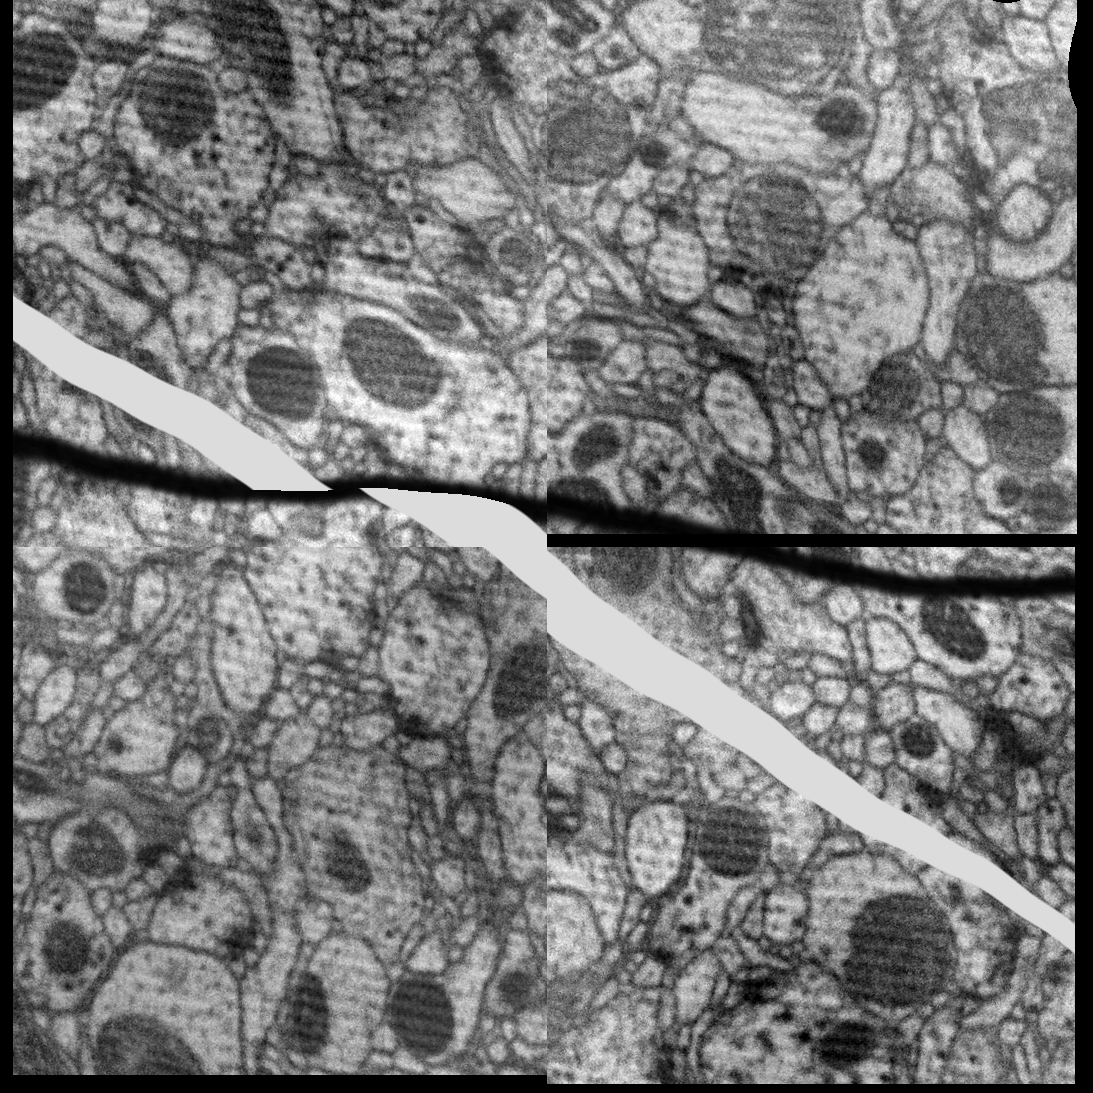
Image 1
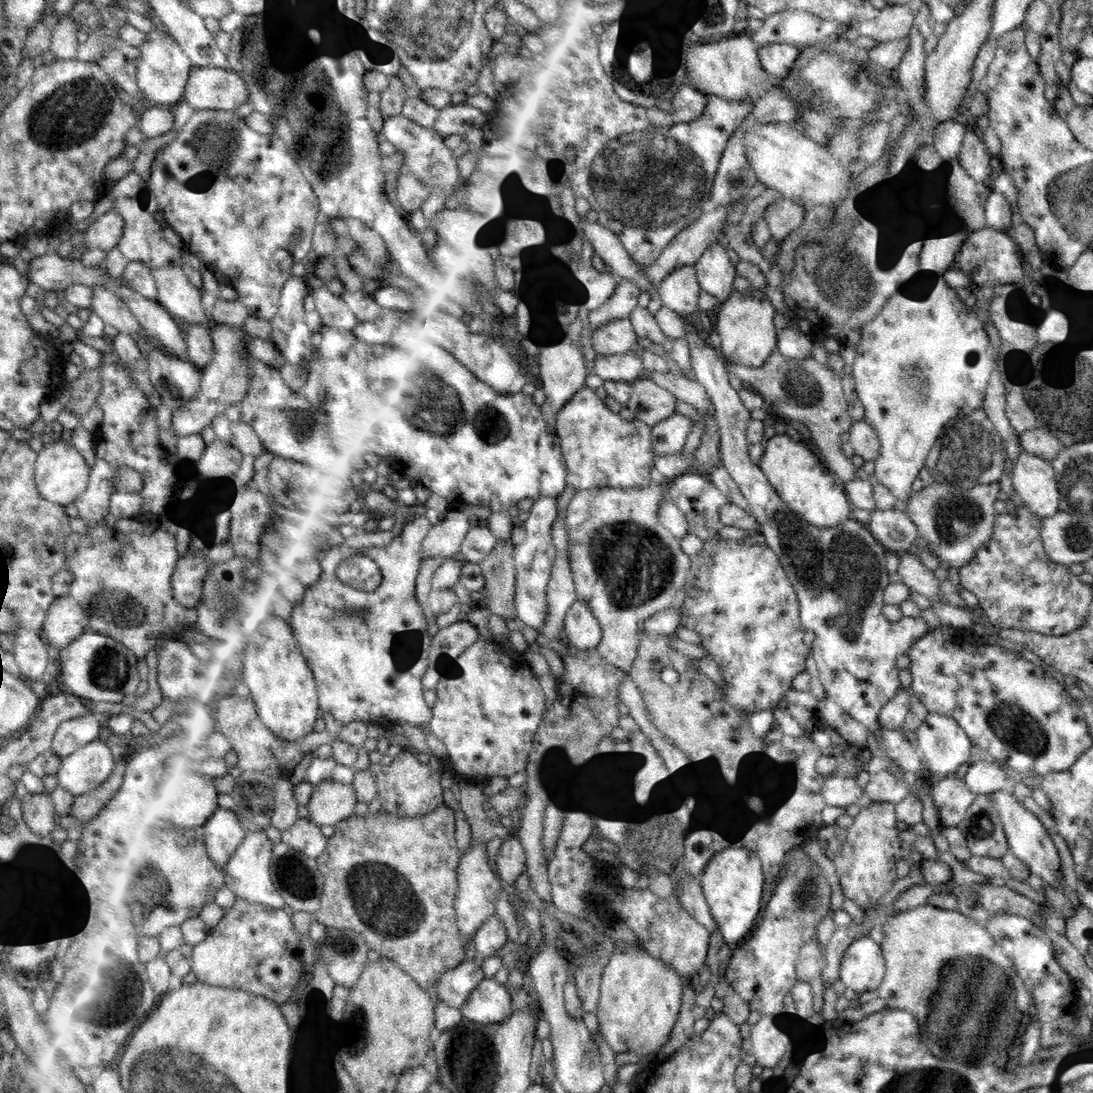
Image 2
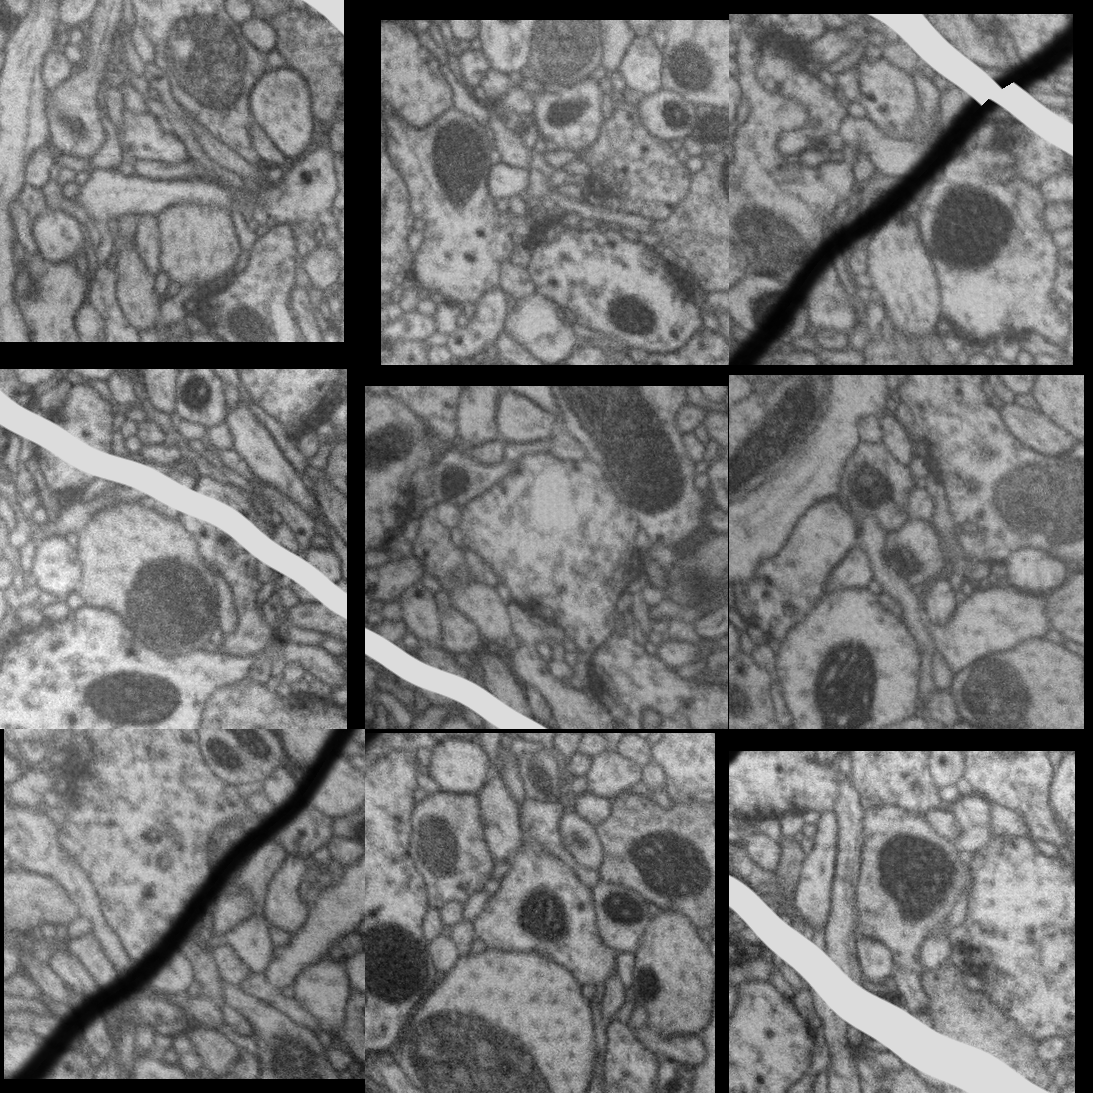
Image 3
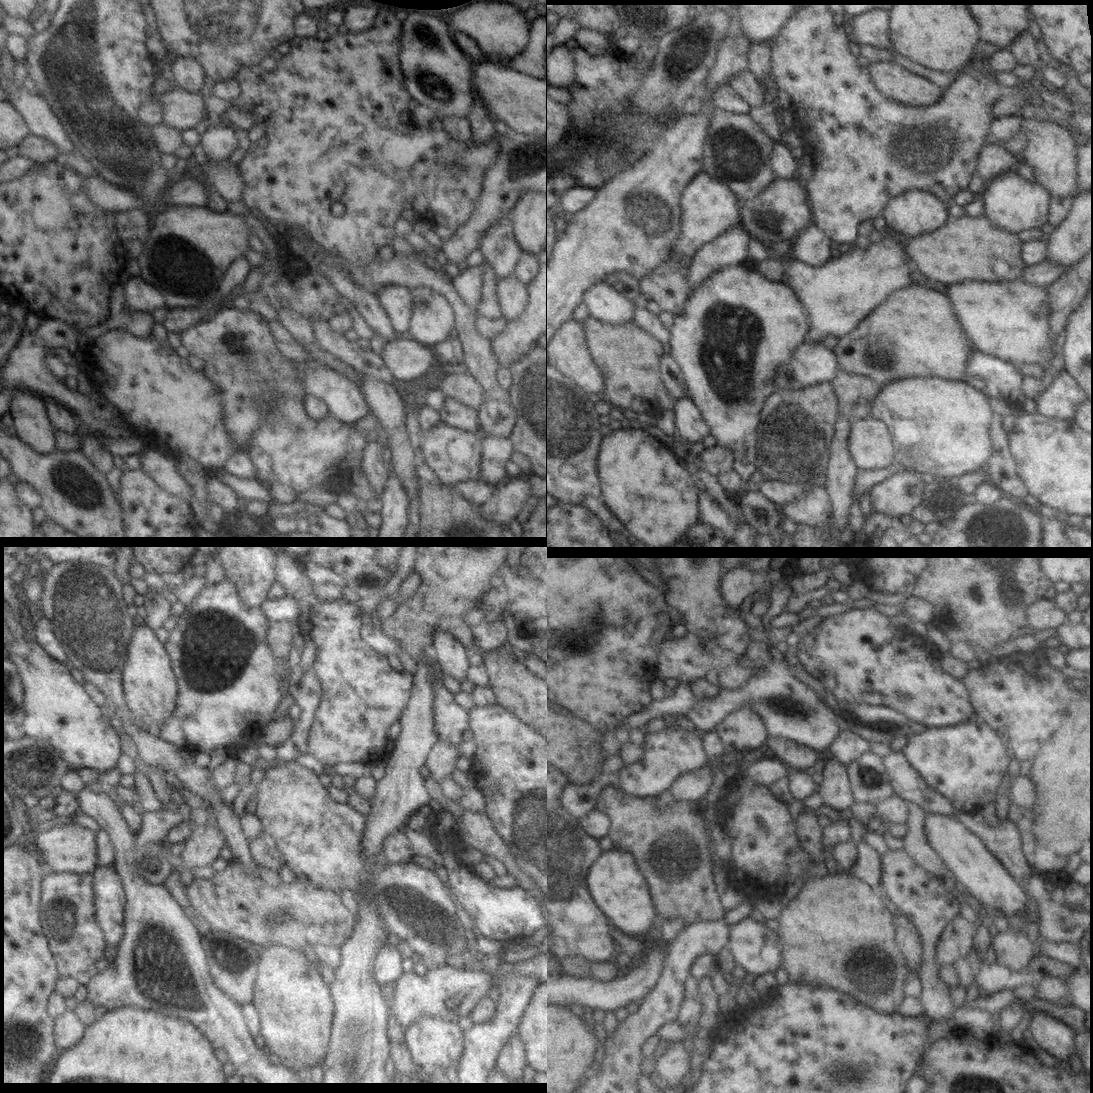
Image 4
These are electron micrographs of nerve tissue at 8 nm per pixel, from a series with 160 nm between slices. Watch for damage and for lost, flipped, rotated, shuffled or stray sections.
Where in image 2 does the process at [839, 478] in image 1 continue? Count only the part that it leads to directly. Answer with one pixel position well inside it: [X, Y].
[923, 360]

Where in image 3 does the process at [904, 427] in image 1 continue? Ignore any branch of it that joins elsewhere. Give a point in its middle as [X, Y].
[570, 116]

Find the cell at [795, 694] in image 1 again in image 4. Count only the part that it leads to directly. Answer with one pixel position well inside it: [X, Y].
[690, 786]

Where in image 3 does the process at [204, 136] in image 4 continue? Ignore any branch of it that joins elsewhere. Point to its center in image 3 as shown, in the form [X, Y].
[29, 790]

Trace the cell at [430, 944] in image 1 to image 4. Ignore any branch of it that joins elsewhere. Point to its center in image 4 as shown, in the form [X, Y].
[432, 1042]

